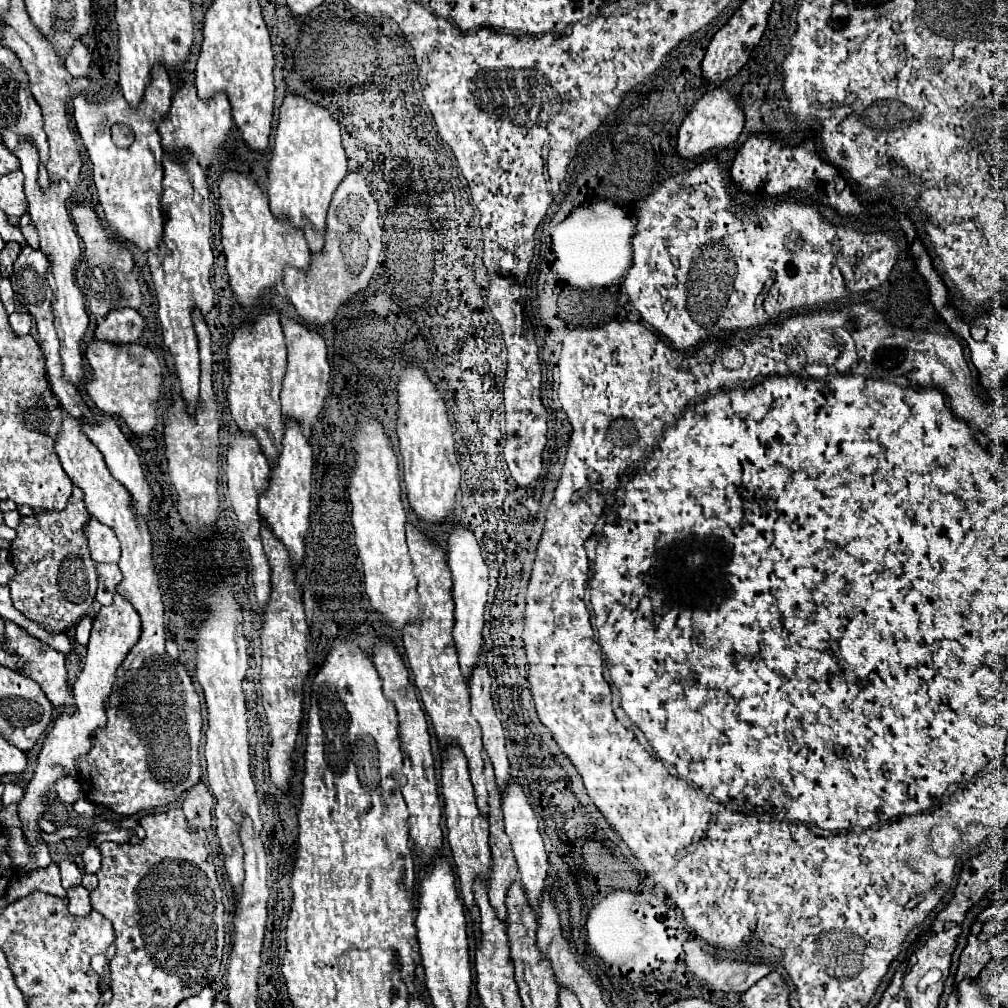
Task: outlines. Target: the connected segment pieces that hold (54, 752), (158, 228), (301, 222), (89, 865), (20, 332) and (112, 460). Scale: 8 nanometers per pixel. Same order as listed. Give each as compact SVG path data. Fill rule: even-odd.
M116 593L114 603L110 607L102 607L94 619L94 627L92 627L92 635L90 635L90 643L88 643L88 657L86 657L86 663L84 663L84 669L82 669L78 681L72 687L78 709L74 711L74 715L60 713L56 717L54 727L50 729L50 733L46 735L46 739L42 743L34 779L28 783L28 791L26 791L24 799L20 801L18 815L24 823L24 837L28 843L42 843L38 839L38 833L40 833L38 819L44 813L44 795L48 793L50 787L54 787L56 779L62 777L64 771L68 771L68 775L76 777L76 757L86 755L90 751L92 733L96 729L104 727L104 723L106 723L104 701L110 697L110 693L114 689L116 669L126 659L128 651L132 649L132 645L136 643L138 637L140 637L140 617L136 615L136 609L122 595Z
M156 65L150 73L150 81L144 91L144 99L136 109L128 107L122 91L114 91L108 99L94 103L82 95L72 101L74 121L88 149L94 165L94 183L98 189L100 205L106 213L108 225L126 241L136 243L142 251L156 249L162 239L162 143L158 133L158 121L168 113L172 99L172 83L162 65ZM114 123L126 123L134 129L134 143L128 149L118 149L112 143L110 127Z
M288 93L280 107L280 119L274 135L272 157L268 165L268 199L274 215L284 217L288 223L300 227L310 245L310 251L316 253L324 241L326 211L332 201L332 195L338 183L346 175L346 155L342 149L338 121L330 115L328 109Z
M88 845L82 853L86 873L96 873L101 866L101 853L96 846Z
M12 313L10 315L10 327L12 327L16 337L24 337L24 335L30 333L32 317L30 315L22 315L22 313Z
M90 409L90 411L96 415L96 419L100 419L100 427L82 427L84 435L100 449L100 453L104 455L104 461L106 461L110 473L132 493L132 499L134 499L134 503L136 503L136 513L138 513L138 517L148 517L148 509L150 509L150 501L152 501L152 489L150 489L150 485L148 485L148 481L146 481L146 477L144 477L144 473L142 473L140 459L138 459L136 451L132 449L132 445L130 445L130 443L126 441L126 437L122 435L122 431L120 431L116 419L108 417L108 415L102 415L102 413L96 411L96 409Z

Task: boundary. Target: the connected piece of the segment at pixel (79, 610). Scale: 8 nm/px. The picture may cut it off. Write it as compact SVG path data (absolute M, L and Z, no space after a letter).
M74 489L64 511L38 511L30 517L22 517L16 527L16 539L10 545L10 559L16 569L14 577L8 581L12 605L28 619L54 633L76 625L94 603L98 573L84 533L88 519L90 515L82 503L82 491Z

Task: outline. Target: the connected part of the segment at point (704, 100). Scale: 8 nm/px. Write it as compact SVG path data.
M726 89L708 91L700 99L696 99L696 103L692 105L690 113L686 115L686 119L678 131L678 153L684 159L692 159L710 149L724 149L738 139L742 129L744 129L742 105Z

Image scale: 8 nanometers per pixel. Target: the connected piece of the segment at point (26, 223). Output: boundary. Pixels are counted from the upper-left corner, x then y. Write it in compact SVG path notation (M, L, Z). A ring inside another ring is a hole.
M28 213L22 215L22 219L20 219L20 231L22 231L26 243L28 243L32 249L38 249L38 231L36 231L34 223L30 221L30 215L28 215Z

